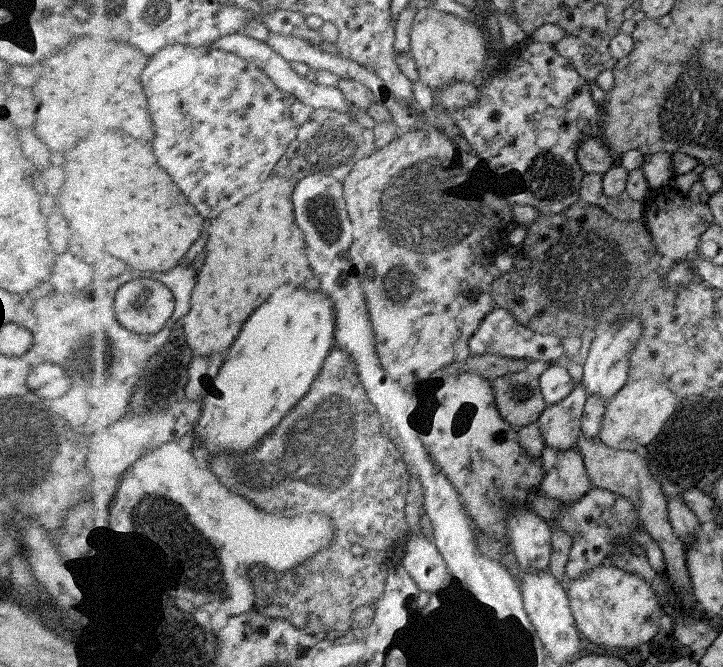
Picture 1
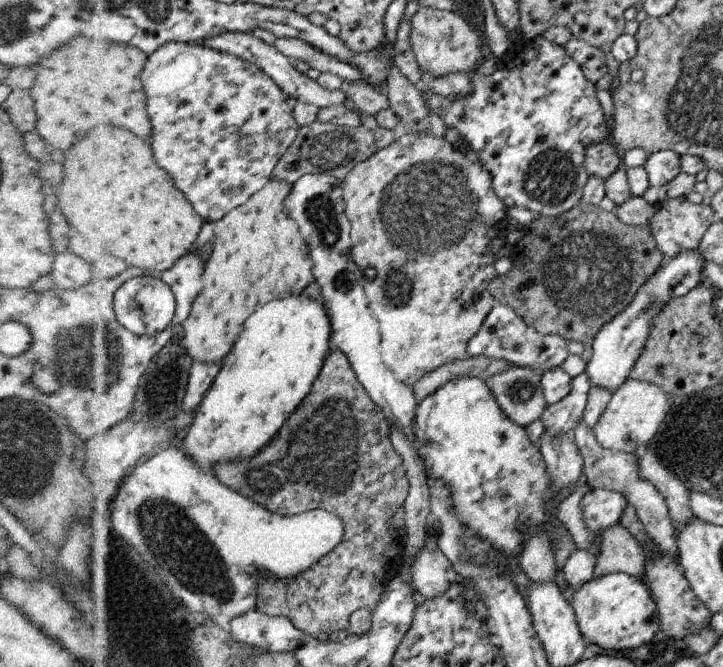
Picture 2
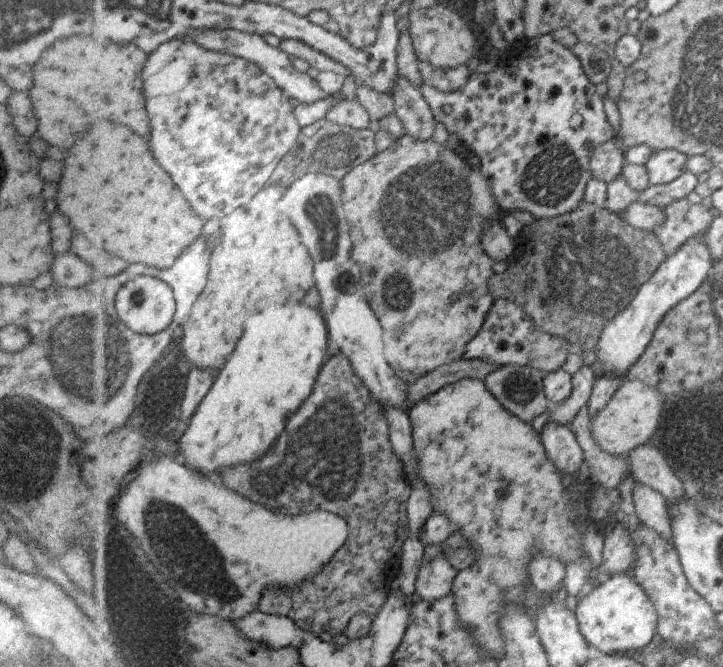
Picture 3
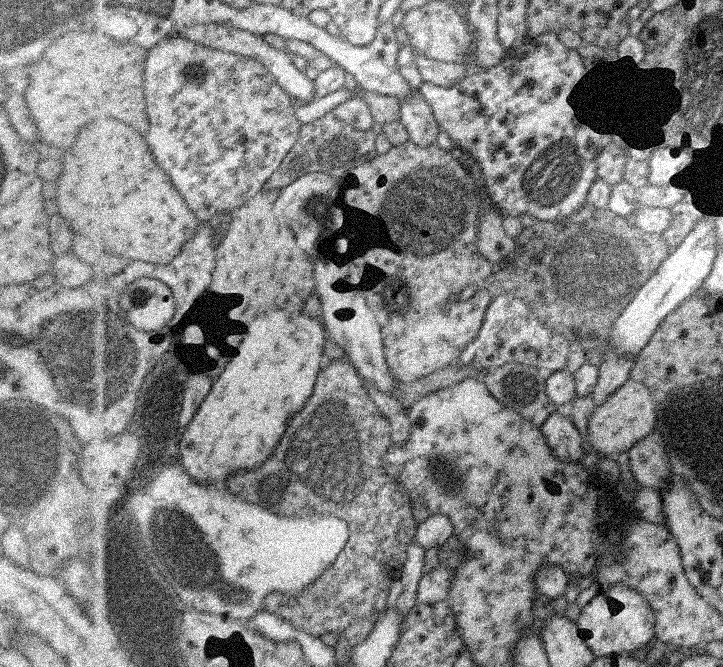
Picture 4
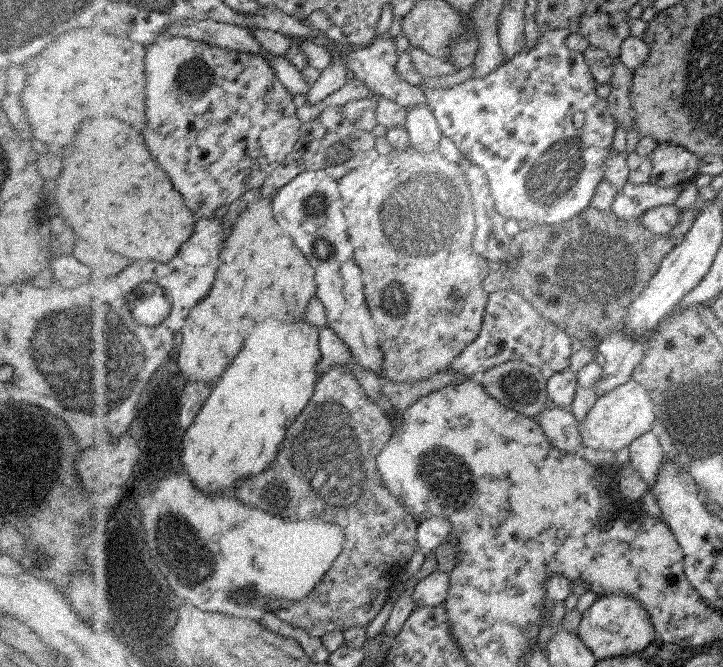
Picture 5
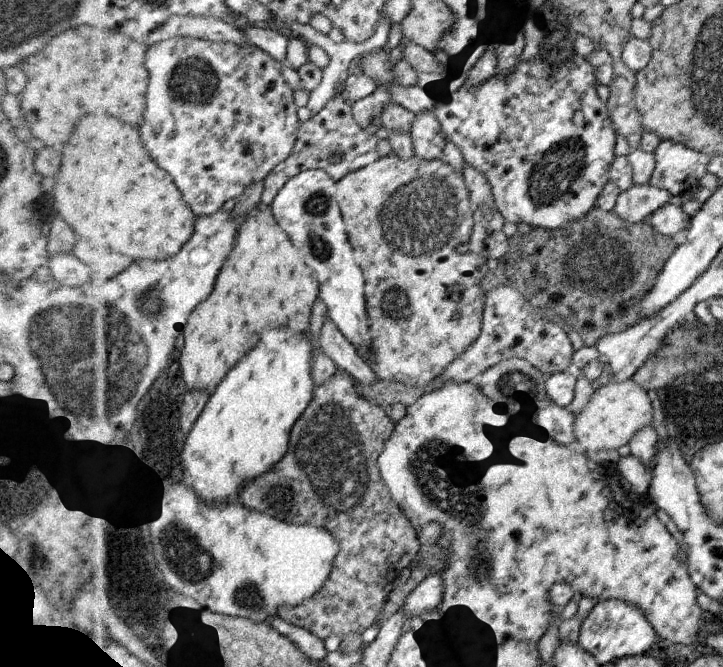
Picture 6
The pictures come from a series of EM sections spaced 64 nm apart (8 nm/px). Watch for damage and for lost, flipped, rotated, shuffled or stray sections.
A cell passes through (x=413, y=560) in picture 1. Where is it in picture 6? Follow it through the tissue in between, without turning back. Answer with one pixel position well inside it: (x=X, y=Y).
(x=429, y=594)

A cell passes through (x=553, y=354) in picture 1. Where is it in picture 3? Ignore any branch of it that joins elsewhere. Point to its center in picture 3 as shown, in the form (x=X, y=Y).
(x=509, y=337)

